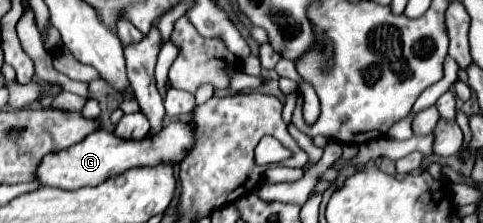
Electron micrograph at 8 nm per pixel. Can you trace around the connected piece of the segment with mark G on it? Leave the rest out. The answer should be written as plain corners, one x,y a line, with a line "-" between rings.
170,123
156,137
146,137
142,141
124,141
108,131
94,131
84,141
60,149
56,153
48,153
44,161
40,161
40,169
36,171
36,181
40,185
58,187
58,189
80,189
94,187
106,181
112,175
124,173
132,167
158,165
158,163
180,163
184,153
194,145
194,127
190,123

